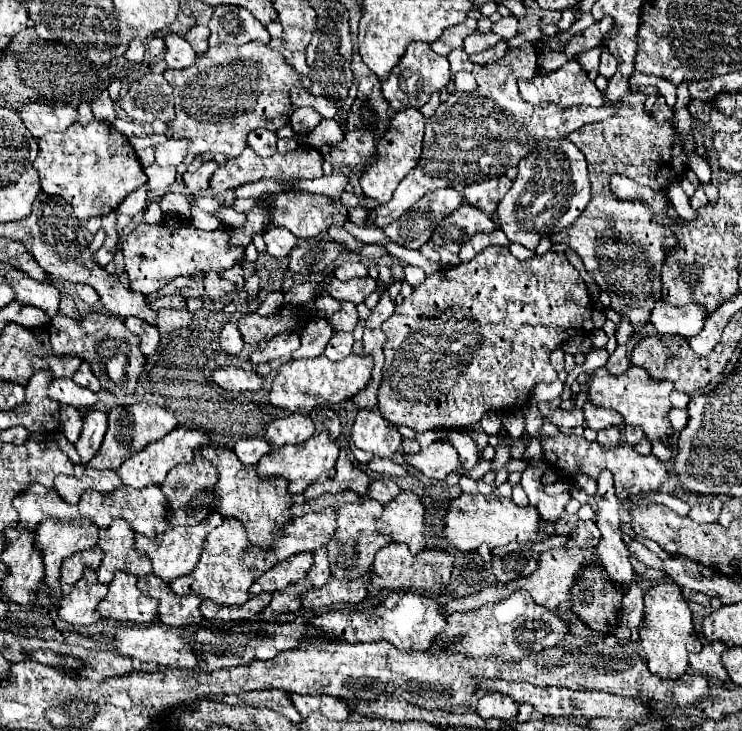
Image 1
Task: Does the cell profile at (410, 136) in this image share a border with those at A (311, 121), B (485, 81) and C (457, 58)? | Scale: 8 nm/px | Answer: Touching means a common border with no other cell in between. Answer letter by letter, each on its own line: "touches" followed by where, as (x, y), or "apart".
A: apart
B: touches (412, 168)
C: apart

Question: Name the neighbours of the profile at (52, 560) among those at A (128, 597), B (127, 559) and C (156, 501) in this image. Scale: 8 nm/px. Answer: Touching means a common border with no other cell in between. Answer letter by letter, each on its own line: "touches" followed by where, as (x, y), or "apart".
A: apart
B: touches (98, 537)
C: touches (91, 522)

